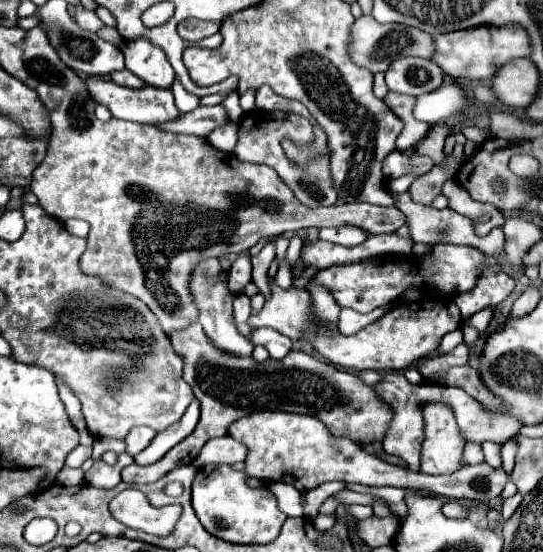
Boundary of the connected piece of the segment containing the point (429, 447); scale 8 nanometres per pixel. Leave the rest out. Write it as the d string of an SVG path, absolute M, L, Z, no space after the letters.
M442 403L424 405L426 439L422 447L422 473L450 475L464 467L464 437L458 431L452 409Z

